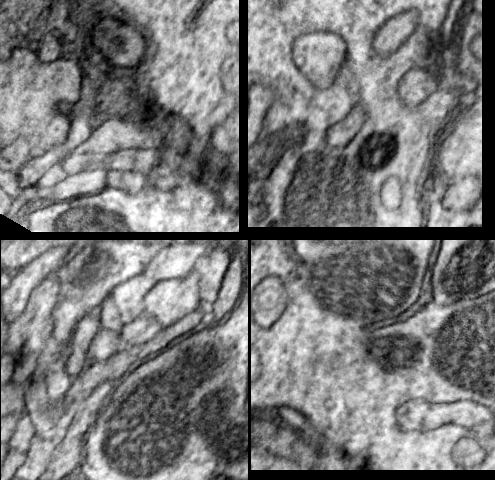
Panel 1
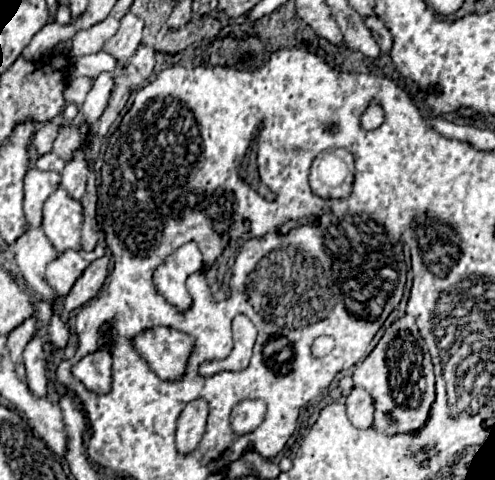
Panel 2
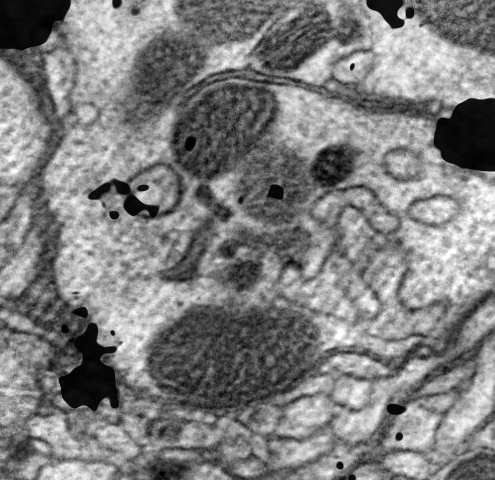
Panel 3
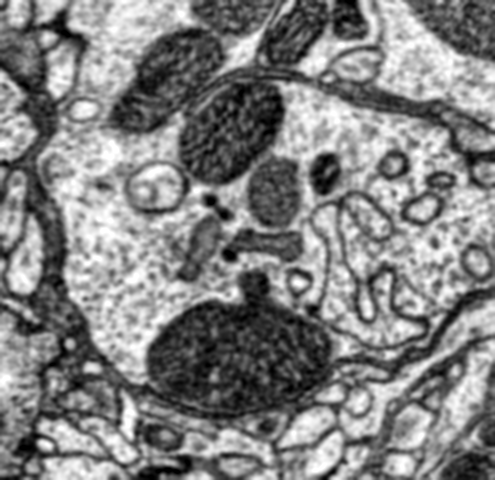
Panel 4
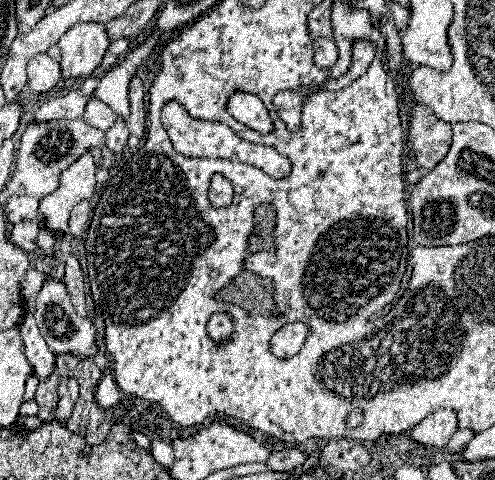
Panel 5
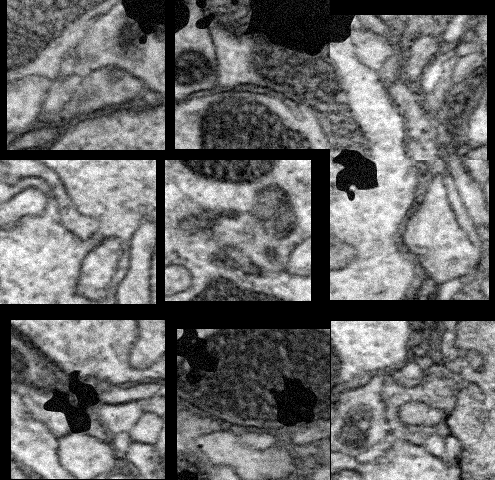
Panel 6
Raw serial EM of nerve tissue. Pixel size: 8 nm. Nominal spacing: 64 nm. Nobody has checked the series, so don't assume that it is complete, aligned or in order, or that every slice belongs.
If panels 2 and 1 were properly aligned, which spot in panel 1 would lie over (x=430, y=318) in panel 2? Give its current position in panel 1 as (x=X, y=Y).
(x=451, y=316)

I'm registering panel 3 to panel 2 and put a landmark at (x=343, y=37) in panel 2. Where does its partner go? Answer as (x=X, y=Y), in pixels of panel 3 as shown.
(x=23, y=242)

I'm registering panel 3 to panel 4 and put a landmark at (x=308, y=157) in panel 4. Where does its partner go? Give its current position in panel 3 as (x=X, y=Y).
(x=309, y=154)

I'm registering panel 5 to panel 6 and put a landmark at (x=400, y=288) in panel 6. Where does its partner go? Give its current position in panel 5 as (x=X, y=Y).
(x=173, y=401)

